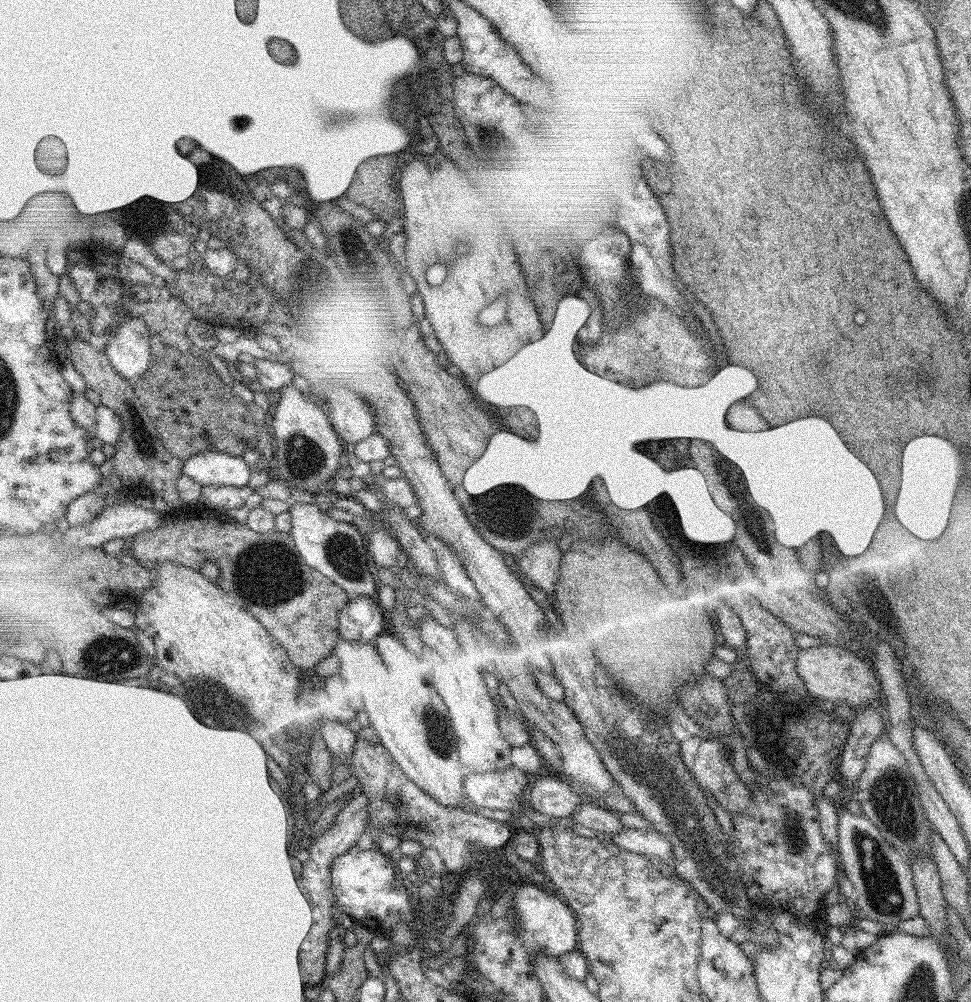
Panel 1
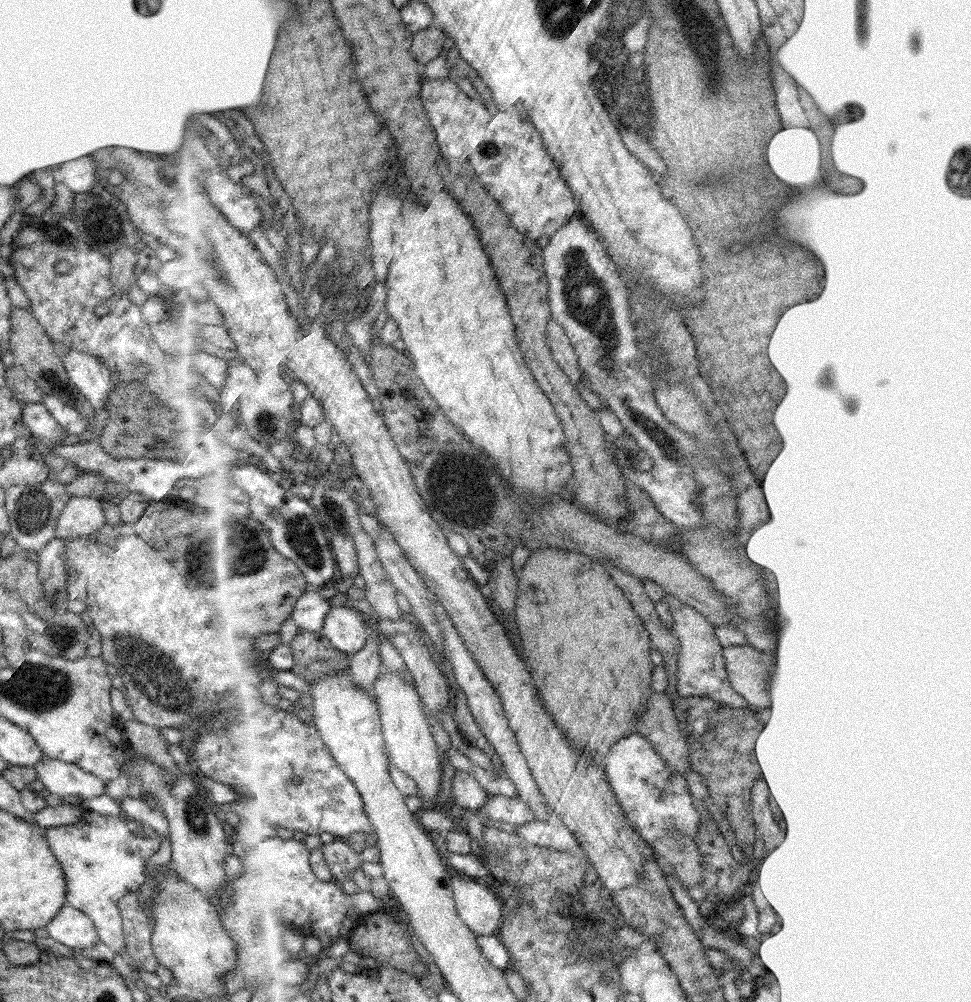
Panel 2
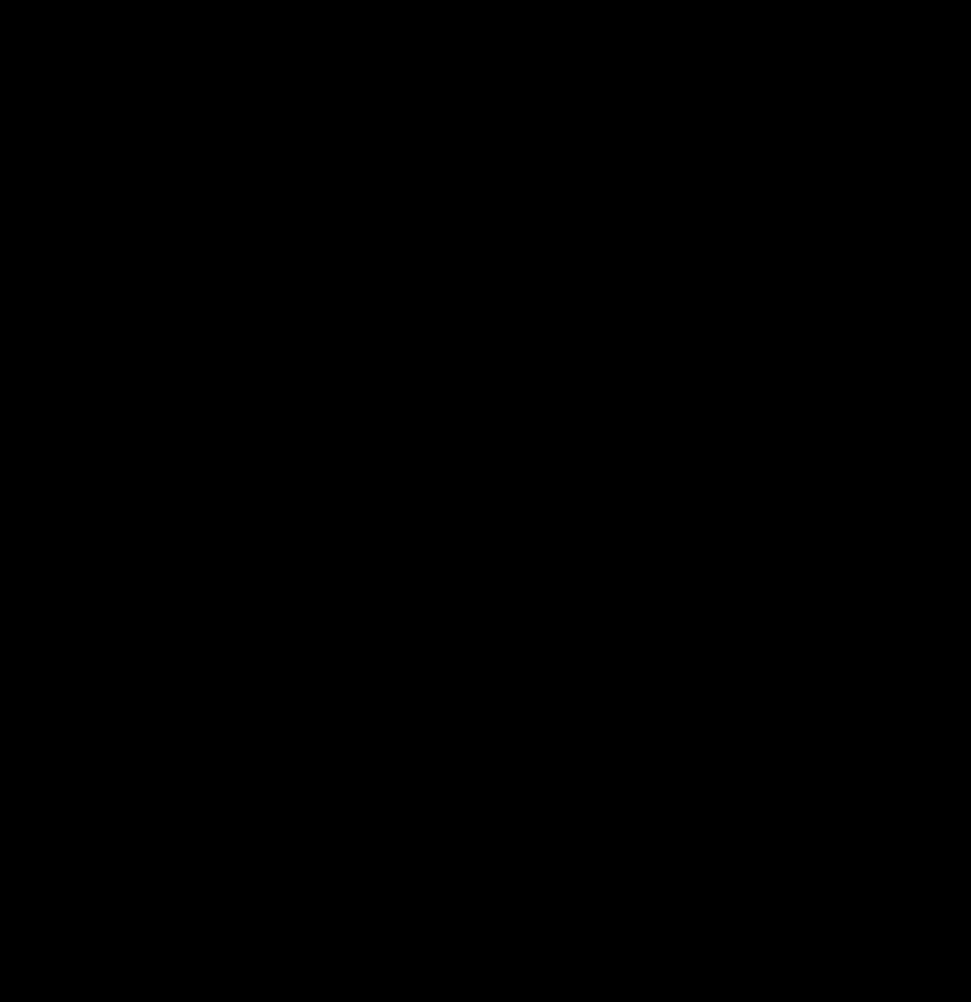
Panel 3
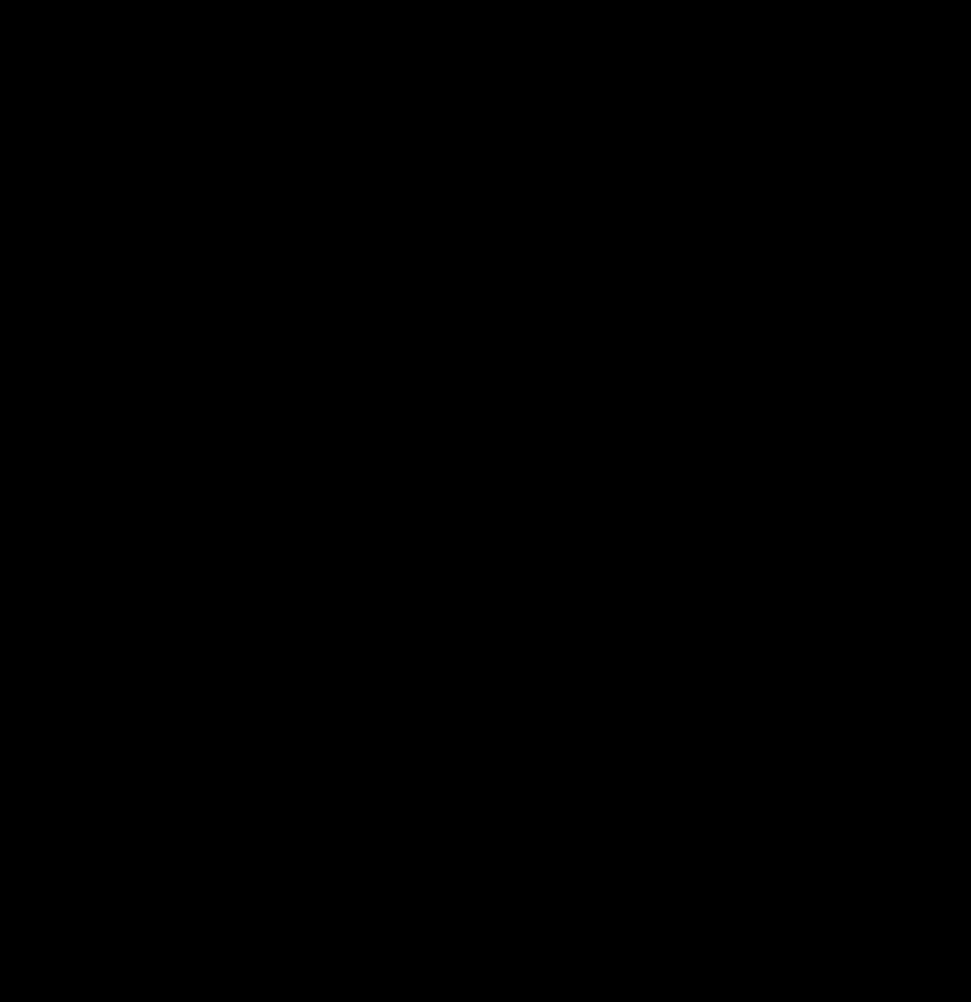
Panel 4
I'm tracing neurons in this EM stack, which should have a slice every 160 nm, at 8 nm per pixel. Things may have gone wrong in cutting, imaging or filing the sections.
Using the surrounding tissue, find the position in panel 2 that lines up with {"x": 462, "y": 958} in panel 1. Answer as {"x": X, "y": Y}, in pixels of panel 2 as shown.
{"x": 382, "y": 947}

